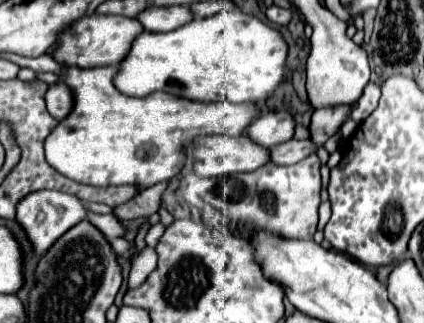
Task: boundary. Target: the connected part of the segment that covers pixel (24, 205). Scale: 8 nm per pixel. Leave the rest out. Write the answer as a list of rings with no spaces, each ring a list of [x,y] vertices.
[[[48,189],[30,193],[28,197],[24,197],[16,213],[16,221],[26,231],[26,237],[32,243],[32,249],[36,255],[44,253],[60,235],[64,235],[70,227],[74,227],[82,219],[86,219],[86,207],[78,197],[72,197],[62,191],[48,191]]]

